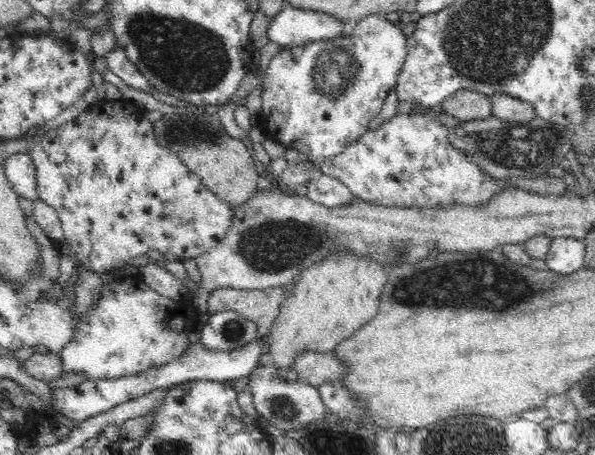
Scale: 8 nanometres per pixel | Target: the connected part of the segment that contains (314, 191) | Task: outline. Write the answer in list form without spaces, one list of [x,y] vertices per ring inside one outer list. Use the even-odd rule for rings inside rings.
[[[324,173],[309,181],[304,188],[304,193],[310,201],[325,207],[341,207],[358,199],[344,183]]]

